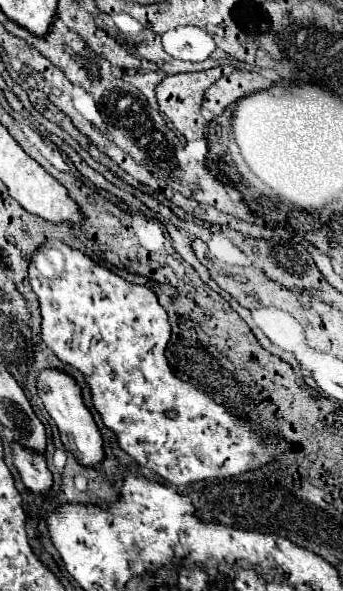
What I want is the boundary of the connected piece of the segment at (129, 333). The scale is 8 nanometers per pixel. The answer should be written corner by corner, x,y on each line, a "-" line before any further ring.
57,239
45,241
45,243
39,245
39,247
35,249
35,253
31,255
31,261
29,261
29,283
31,283
31,287
33,287
33,291
35,291
37,299
39,299
39,305
41,305
41,337
43,337
43,343
45,343
51,351
55,351
55,355
57,355
63,363
67,363
67,365
79,369
79,371
85,375
87,385
91,387
91,393
93,393
93,405
95,405
95,409
101,413
103,423
117,435
119,447
121,447
125,453
129,453
139,465
143,465
143,467
155,471
157,475
161,475
161,477
167,479
169,483
183,485
183,483
193,483
193,481
201,481
201,479
211,479
211,477
215,477
215,475
237,475
237,473
243,473
243,471
247,471
247,469
255,469
255,467
259,467
259,465
263,465
263,463
267,463
267,461
273,461
277,453
283,453
283,451
291,449
291,443
283,441
283,437
271,435
271,437
267,437
267,439
261,439
261,437
255,435
251,429
247,429
241,421
233,419
233,415
231,415
225,407
217,405
217,403
211,401
205,393
199,393
199,391
191,389
191,385
187,385
185,381
179,381
175,375
171,375
171,369
169,369
169,365
167,365
167,359
165,359
165,355
163,355
165,345
167,345
169,335
171,335
171,327
169,327
165,309
159,305
157,295
155,295
149,287
127,283
123,277
119,277
119,275
115,275
113,271
109,271
107,267
95,263
89,255
85,255
85,253
81,253
81,251
77,251
77,249
71,249
69,245
65,245
65,243
57,241

